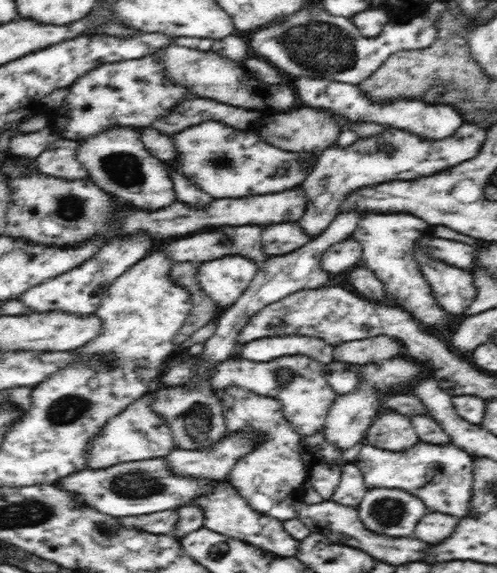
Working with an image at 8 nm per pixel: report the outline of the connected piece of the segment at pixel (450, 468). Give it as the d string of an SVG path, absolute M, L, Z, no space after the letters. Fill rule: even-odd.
M419 441L411 448L395 452L364 444L354 459L364 478L365 486L371 488L398 488L419 496L429 512L443 512L453 516L467 516L473 496L473 457L462 448L449 444L431 444Z

